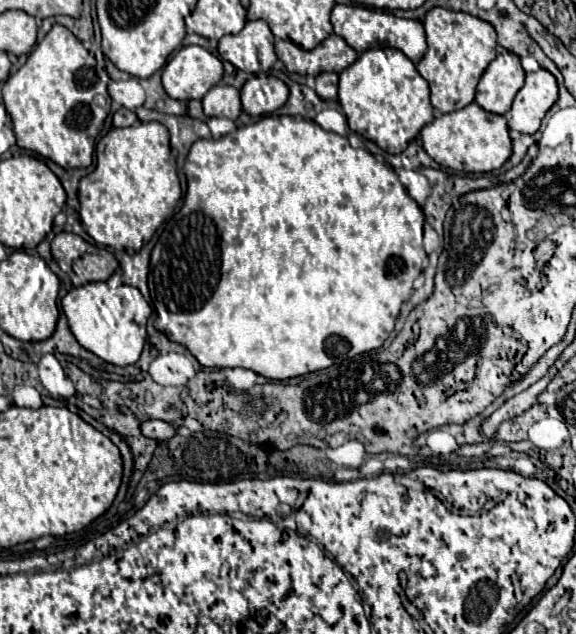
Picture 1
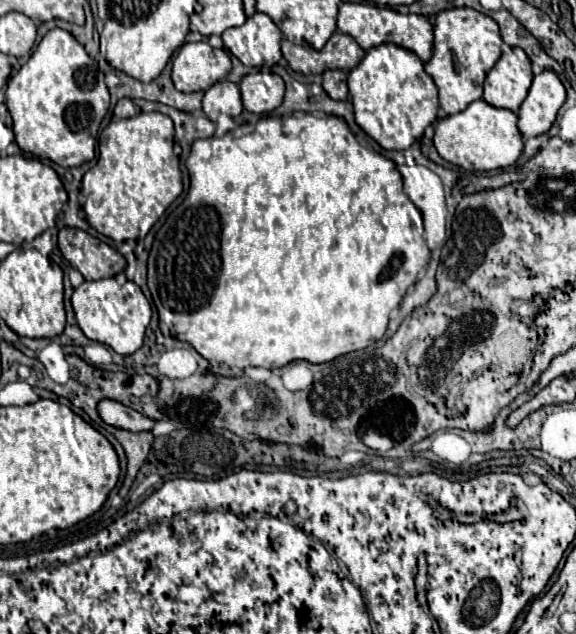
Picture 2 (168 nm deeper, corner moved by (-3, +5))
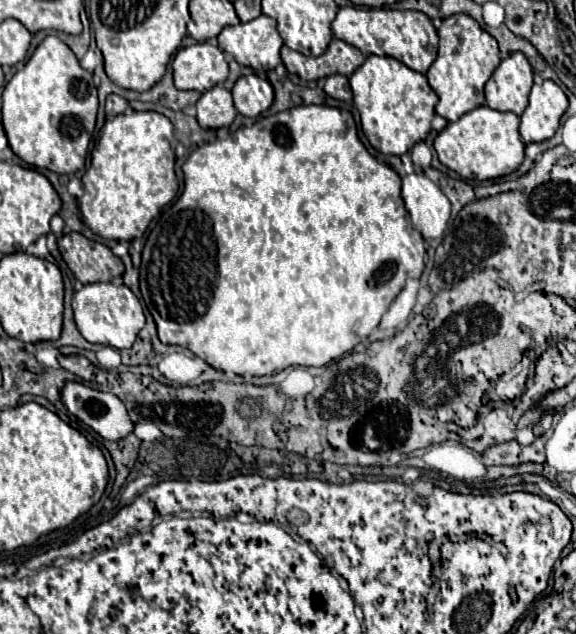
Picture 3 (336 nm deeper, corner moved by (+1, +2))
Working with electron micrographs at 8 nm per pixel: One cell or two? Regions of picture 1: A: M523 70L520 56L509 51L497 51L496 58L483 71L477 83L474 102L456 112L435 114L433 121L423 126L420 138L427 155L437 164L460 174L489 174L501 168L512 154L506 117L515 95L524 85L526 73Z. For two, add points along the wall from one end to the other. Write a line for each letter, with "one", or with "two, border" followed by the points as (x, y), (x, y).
A: two, border (474, 102), (488, 111), (506, 115)

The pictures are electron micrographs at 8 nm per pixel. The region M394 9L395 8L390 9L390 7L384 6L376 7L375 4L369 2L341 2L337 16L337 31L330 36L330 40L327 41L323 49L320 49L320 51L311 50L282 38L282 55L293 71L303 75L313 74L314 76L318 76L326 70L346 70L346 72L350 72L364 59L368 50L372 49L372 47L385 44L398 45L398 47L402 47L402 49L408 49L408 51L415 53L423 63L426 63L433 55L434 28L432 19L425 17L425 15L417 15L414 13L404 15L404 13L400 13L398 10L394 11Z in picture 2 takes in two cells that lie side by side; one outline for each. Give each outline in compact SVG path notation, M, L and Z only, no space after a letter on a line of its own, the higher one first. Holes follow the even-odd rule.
M341 2L339 4L338 16L337 16L337 30L340 30L342 33L350 35L353 37L354 41L364 49L364 52L372 49L379 45L391 44L398 45L402 49L408 49L415 53L423 63L426 63L432 58L433 47L434 47L434 28L431 18L425 17L425 15L417 15L414 13L404 13L398 12L395 8L390 9L390 7L379 6L376 7L375 4L369 2Z
M335 31L320 51L296 45L282 38L281 52L287 64L295 72L318 76L326 70L346 70L350 72L364 59L366 52L353 37Z

